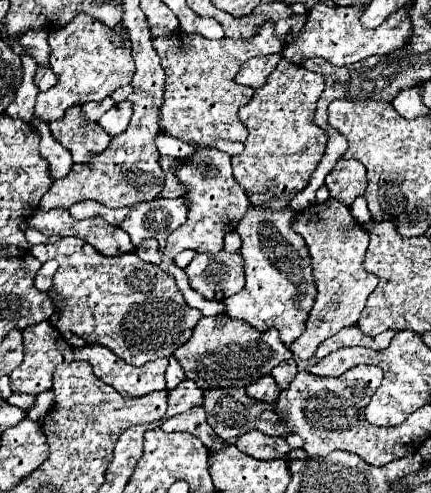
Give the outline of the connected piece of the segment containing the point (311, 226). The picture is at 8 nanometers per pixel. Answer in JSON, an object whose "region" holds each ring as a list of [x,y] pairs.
{"region":[[[328,199],[326,203],[316,203],[304,211],[298,211],[294,231],[302,235],[308,245],[318,295],[306,323],[306,331],[290,345],[290,351],[300,359],[310,359],[322,341],[336,335],[342,327],[358,323],[364,303],[374,291],[378,277],[362,271],[368,237],[362,225],[350,215],[350,209],[342,203]]]}

